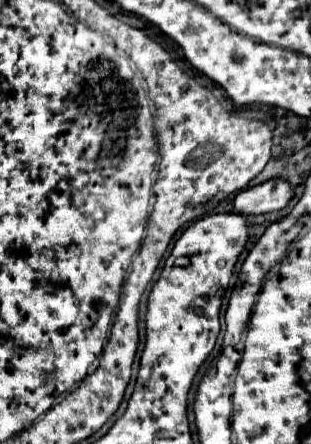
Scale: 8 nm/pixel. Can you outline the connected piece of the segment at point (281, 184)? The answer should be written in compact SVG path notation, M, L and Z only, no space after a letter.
M270 179L262 185L240 191L234 199L234 213L240 215L264 215L280 211L292 197L292 187L282 179Z

